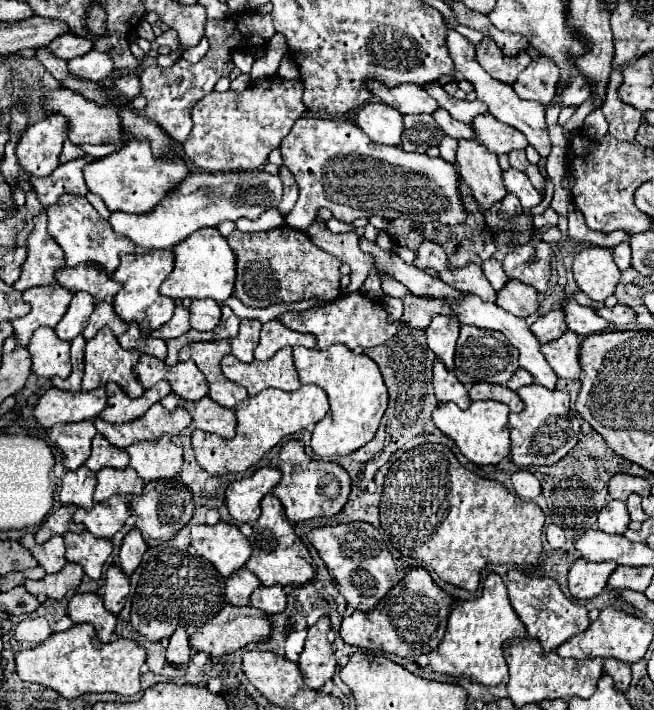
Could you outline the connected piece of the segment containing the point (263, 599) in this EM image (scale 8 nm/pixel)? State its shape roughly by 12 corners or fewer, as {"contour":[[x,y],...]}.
{"contour":[[280,584],[260,586],[250,604],[266,614],[286,608],[286,594]]}

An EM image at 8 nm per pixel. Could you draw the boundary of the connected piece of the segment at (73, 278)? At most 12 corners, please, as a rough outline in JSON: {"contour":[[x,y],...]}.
{"contour":[[96,264],[64,266],[56,280],[72,292],[96,302],[122,288]]}

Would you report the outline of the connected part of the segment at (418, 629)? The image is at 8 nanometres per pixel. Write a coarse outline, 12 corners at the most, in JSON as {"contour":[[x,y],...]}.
{"contour":[[410,568],[344,642],[416,660],[444,632],[452,598]]}

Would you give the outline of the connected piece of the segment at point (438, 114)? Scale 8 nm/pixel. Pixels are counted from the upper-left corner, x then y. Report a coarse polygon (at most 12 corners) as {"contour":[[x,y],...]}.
{"contour":[[444,108],[432,118],[452,138],[476,138],[470,124],[454,120]]}

